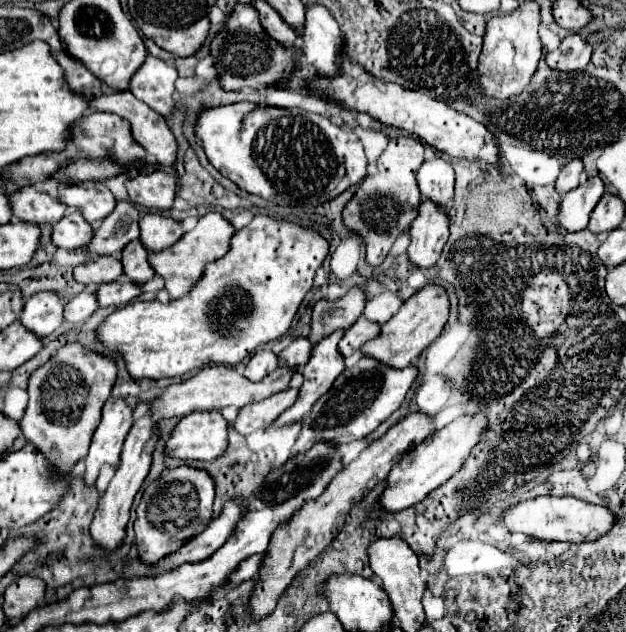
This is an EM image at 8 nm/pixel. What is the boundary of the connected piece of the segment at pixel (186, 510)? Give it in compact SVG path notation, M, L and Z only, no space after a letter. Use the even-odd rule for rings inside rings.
M180 466L174 470L162 472L162 476L148 484L142 494L142 500L136 508L136 546L142 564L154 566L162 558L180 550L190 538L204 532L208 522L212 520L212 502L214 502L214 482L204 474L204 470L196 470L190 466Z

